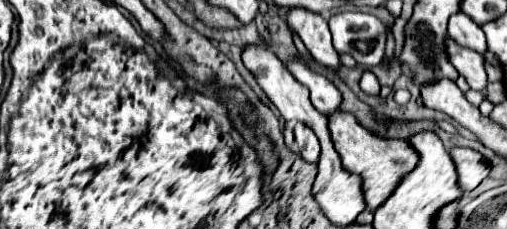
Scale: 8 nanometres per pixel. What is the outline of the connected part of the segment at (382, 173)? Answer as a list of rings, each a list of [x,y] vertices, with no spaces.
[[[332,112],[328,116],[328,130],[332,144],[340,154],[344,170],[362,176],[364,200],[372,212],[376,210],[376,206],[380,206],[380,202],[384,202],[384,198],[388,198],[388,194],[392,194],[392,186],[396,186],[396,182],[400,182],[400,178],[408,174],[412,166],[416,166],[416,152],[412,150],[412,146],[408,146],[408,142],[398,138],[376,136],[374,132],[360,126],[356,116],[350,112]]]

